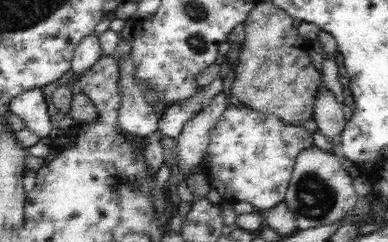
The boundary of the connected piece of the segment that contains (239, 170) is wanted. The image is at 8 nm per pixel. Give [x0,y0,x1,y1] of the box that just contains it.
[206,106,312,211]

